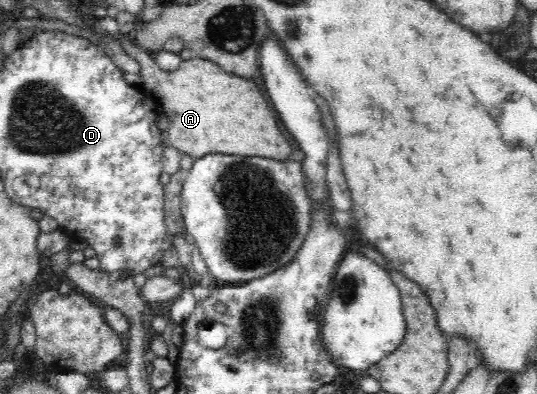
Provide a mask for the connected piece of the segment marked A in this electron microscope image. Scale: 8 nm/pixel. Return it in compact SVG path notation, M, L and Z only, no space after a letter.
M121 41L121 46L141 65L142 89L149 91L160 112L168 118L168 143L182 155L189 155L192 160L206 154L230 154L284 162L292 153L254 81L229 74L213 61L196 55L181 60L174 71L164 71L153 55L140 46L128 41Z

